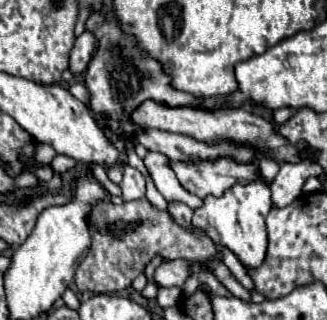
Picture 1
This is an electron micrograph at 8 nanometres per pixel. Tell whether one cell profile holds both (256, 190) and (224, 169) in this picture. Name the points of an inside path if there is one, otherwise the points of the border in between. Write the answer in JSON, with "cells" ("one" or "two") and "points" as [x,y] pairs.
{"cells":"two","points":[[203,199],[210,195],[219,197],[220,195],[224,194],[225,190],[231,188],[233,184],[246,184],[254,179],[262,179]]}

